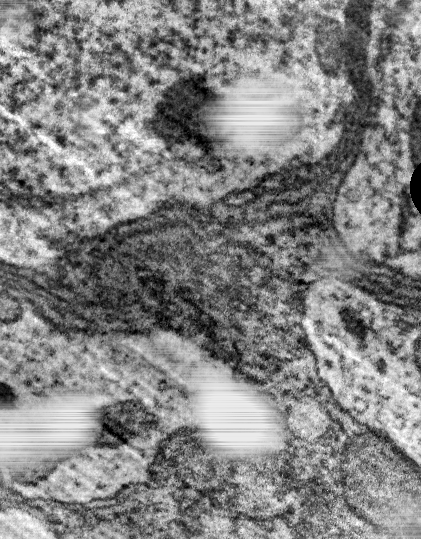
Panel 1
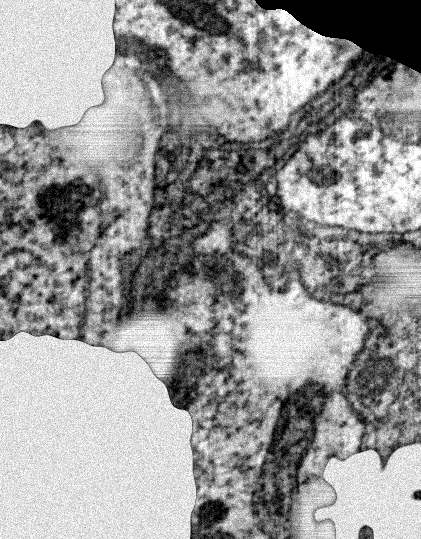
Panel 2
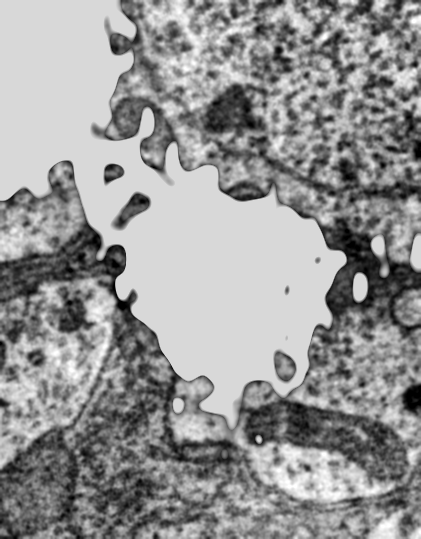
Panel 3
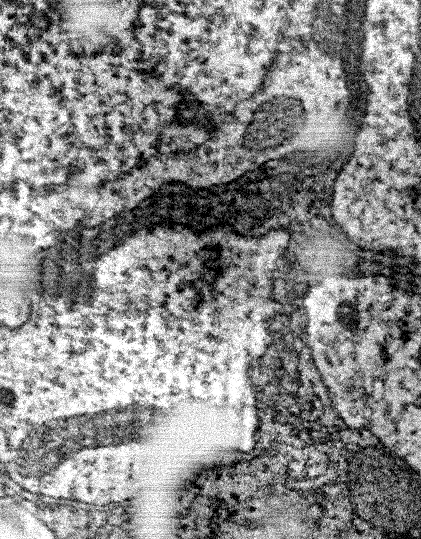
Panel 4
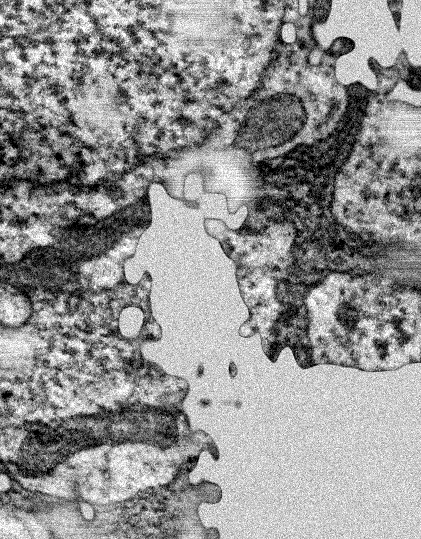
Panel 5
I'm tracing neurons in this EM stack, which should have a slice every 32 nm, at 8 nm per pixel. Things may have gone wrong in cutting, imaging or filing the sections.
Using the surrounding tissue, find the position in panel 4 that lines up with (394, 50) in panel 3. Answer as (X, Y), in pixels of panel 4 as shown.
(26, 50)

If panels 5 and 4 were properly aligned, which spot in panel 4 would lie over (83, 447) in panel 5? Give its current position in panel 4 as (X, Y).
(83, 447)

